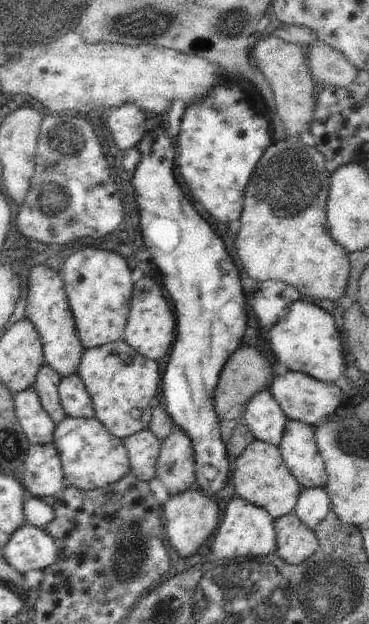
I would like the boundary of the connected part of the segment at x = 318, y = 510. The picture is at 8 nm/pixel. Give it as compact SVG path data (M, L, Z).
M322 487L301 489L294 513L308 527L314 530L331 511L331 500Z

